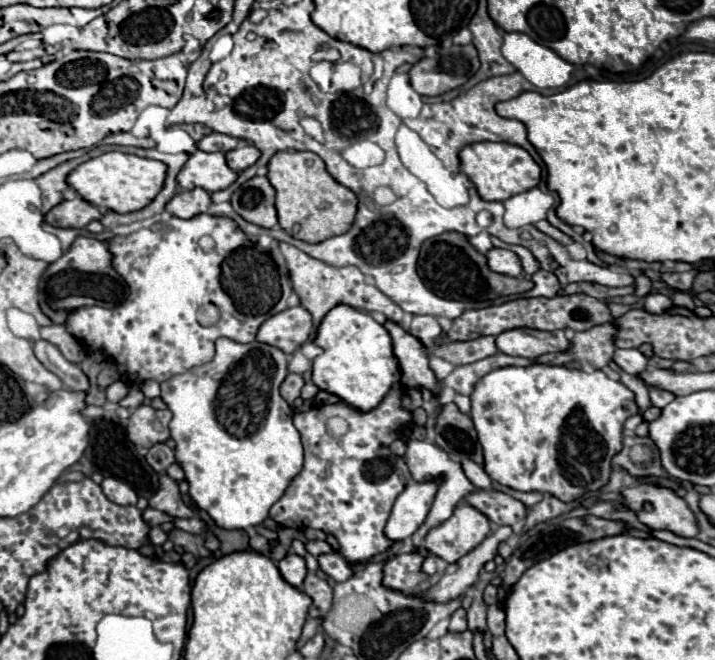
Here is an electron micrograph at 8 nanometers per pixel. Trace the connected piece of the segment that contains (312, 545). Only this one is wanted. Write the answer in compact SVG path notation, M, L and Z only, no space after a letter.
M309 540L305 542L305 550L313 556L319 556L319 554L325 554L325 552L331 552L333 548L325 542L325 540Z

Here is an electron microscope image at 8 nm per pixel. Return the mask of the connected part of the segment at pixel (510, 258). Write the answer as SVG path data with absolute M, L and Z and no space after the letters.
M491 248L485 256L487 256L489 268L491 268L493 272L507 274L507 276L519 276L519 274L523 272L521 262L519 262L519 256L517 256L517 254L513 254L511 250Z

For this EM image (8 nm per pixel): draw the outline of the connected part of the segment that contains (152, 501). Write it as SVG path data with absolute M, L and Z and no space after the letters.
M161 474L159 488L149 498L149 506L165 512L169 516L175 516L175 518L191 518L193 516L193 510L181 500L179 484L173 482L173 478L169 478L167 474Z

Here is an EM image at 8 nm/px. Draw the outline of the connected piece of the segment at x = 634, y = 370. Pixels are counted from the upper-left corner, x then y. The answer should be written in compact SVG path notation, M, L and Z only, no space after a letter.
M615 350L613 362L627 374L641 374L647 370L647 358L639 350Z

